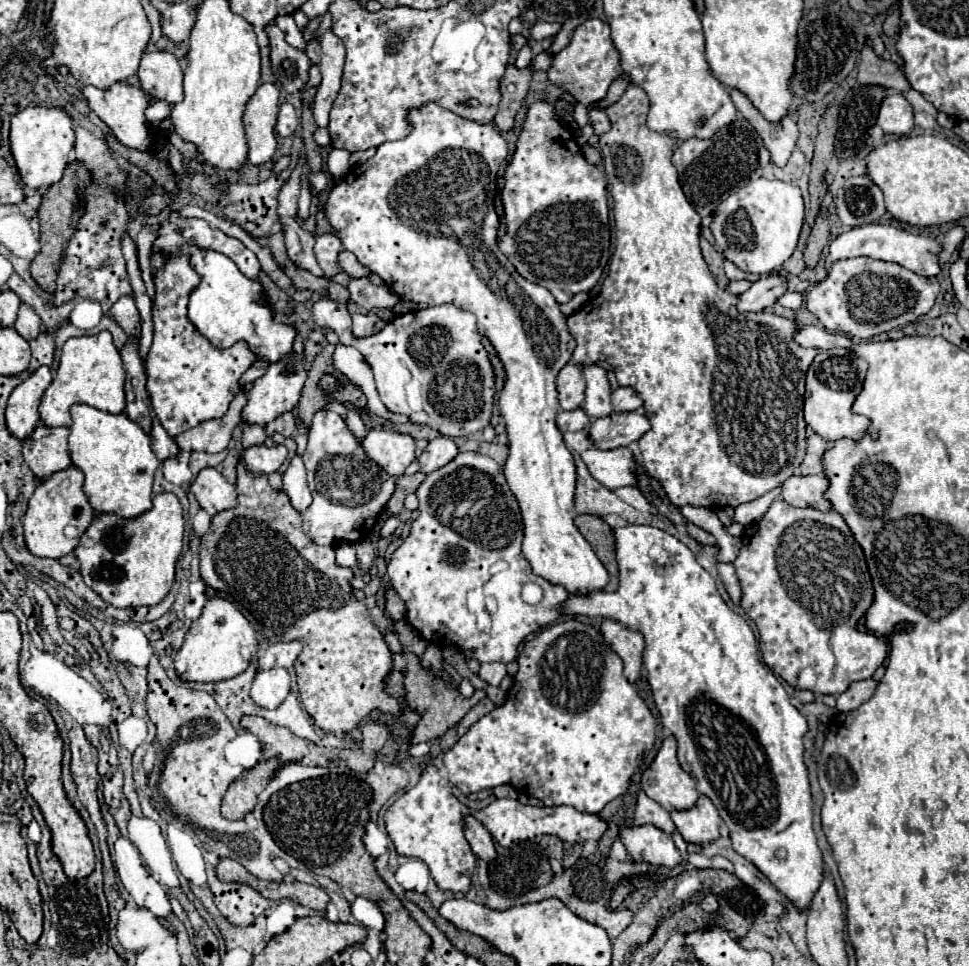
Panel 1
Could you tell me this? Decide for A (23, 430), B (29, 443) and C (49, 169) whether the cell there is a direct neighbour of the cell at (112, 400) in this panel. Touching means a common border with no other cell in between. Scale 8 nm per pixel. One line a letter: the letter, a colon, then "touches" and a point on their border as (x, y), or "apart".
A: touches (44, 394)
B: touches (53, 426)
C: apart

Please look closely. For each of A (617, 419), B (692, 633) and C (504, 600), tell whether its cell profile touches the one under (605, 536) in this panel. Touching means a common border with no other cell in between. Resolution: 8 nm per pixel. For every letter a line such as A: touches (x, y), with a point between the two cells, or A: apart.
A: apart
B: touches (616, 563)
C: apart

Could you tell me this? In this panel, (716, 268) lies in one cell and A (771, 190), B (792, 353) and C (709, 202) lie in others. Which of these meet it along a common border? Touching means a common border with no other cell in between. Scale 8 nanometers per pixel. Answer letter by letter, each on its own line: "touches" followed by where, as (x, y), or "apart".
A: touches (719, 251)
B: touches (709, 269)
C: apart

